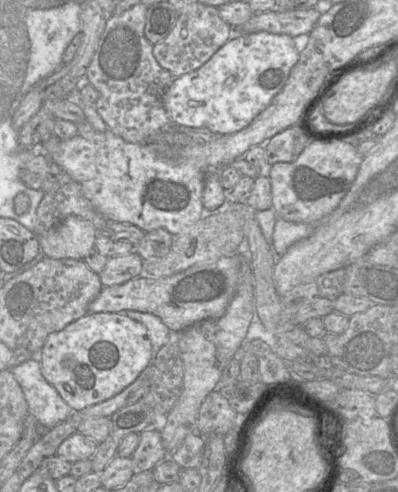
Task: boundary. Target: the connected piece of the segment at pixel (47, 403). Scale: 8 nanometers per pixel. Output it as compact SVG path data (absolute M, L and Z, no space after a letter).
M29 359L10 370L23 390L30 416L36 419L43 430L53 428L71 414L73 409L44 378L41 372L40 362L37 359Z

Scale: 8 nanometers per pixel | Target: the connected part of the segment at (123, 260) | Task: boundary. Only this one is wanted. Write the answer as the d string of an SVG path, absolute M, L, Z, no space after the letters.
M134 251L128 255L109 258L105 269L98 275L103 287L113 286L140 276L142 268L143 259Z

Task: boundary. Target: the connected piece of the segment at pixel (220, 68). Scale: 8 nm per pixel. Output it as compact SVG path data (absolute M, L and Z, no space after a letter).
M254 32L228 40L199 69L174 79L163 98L166 113L180 126L236 133L247 127L283 89L299 56L294 38L286 34Z

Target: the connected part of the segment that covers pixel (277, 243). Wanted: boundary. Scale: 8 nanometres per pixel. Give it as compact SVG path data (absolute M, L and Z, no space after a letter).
M277 216L271 240L276 262L291 245L309 237L314 230L315 224L291 222Z

